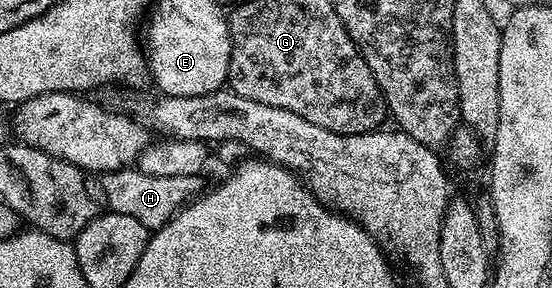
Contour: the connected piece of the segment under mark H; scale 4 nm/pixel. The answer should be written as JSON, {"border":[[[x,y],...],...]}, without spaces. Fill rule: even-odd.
{"border":[[[135,168],[110,170],[99,175],[102,202],[111,213],[134,216],[149,232],[161,230],[174,215],[205,189],[200,174],[190,176],[146,176]],[[204,186],[204,187],[203,187]],[[104,193],[104,198],[103,194]],[[108,205],[108,206],[107,206]]]}

